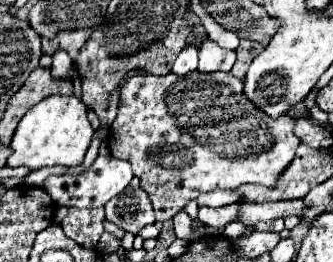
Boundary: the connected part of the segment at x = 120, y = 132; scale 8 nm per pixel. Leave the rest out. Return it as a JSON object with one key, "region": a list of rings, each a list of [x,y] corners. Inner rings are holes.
{"region":[[[199,73],[179,75],[133,75],[121,87],[119,113],[109,129],[111,155],[129,161],[133,175],[141,179],[141,187],[149,193],[157,221],[173,219],[183,207],[201,193],[215,189],[235,189],[245,183],[261,183],[275,187],[281,173],[295,159],[299,139],[293,133],[295,119],[281,115],[277,119],[265,115],[243,93],[241,79],[231,73]]]}

